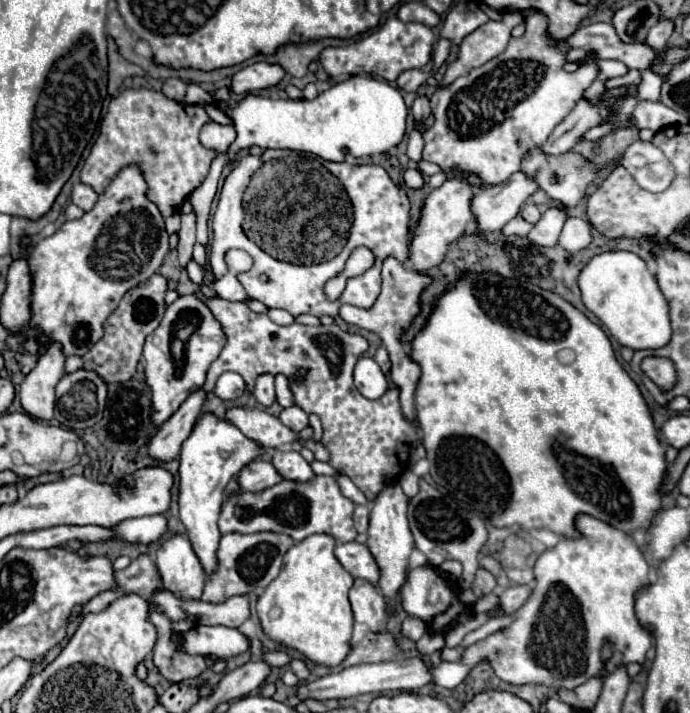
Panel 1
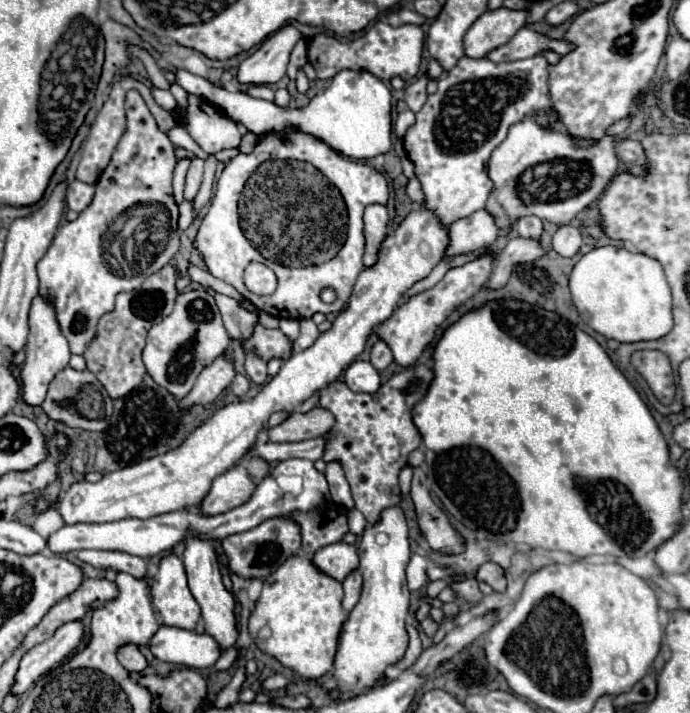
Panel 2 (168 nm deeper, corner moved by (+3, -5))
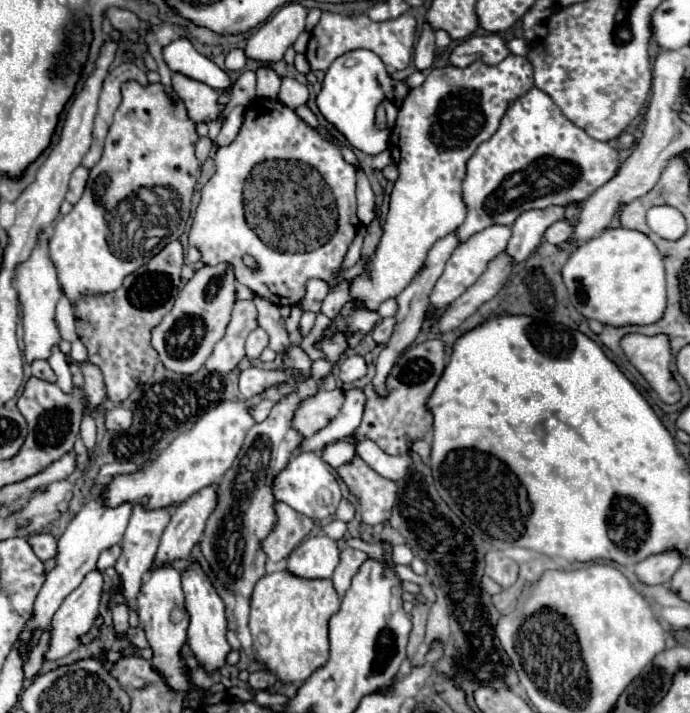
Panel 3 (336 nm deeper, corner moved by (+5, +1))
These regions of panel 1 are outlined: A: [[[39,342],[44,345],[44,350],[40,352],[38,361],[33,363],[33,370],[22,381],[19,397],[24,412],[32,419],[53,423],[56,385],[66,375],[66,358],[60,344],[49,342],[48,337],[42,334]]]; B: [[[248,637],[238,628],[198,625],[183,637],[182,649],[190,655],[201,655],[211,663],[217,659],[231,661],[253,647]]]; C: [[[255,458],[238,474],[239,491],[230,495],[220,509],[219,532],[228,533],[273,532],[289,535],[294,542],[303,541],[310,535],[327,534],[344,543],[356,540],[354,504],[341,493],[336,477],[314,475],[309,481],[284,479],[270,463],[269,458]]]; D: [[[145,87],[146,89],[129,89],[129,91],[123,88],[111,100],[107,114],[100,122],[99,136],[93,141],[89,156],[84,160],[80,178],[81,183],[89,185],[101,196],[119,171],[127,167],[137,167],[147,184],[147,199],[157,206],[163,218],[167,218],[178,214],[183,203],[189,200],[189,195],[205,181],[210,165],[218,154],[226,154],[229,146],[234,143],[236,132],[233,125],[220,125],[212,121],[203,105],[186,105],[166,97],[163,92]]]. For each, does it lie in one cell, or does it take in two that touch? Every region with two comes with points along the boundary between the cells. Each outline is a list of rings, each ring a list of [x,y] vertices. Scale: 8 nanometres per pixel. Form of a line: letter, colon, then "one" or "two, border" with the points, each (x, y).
A: one
B: one
C: two, border (284, 479), (262, 490), (239, 490)
D: two, border (211, 120), (200, 129), (198, 138), (205, 146), (212, 148), (218, 153)

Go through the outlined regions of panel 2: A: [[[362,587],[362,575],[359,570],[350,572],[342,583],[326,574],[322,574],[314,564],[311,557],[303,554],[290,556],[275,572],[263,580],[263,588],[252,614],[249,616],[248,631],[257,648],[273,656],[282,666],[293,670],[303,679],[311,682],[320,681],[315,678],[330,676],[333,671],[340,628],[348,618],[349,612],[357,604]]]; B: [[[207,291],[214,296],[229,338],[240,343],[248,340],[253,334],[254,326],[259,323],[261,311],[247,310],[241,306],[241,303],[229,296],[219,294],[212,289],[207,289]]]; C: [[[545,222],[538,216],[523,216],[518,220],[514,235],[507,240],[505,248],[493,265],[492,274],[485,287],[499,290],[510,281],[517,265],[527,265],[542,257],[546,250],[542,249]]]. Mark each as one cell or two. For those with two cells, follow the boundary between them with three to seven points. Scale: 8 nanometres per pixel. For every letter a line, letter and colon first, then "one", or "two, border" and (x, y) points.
A: two, border (342, 583), (343, 595), (341, 605), (348, 613)
B: one
C: two, border (514, 234), (528, 238), (541, 241)

